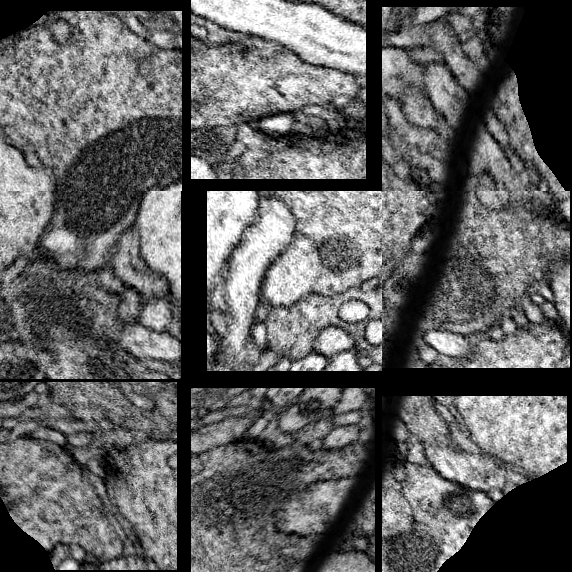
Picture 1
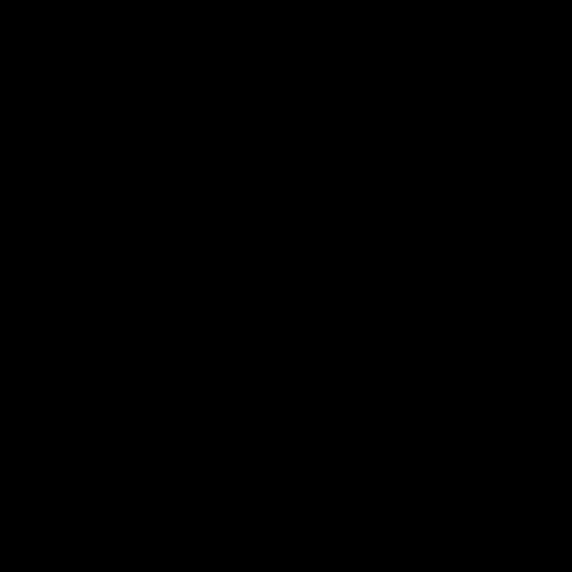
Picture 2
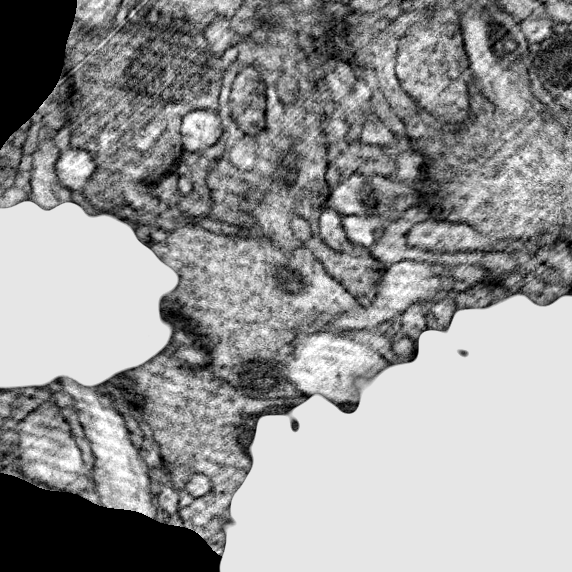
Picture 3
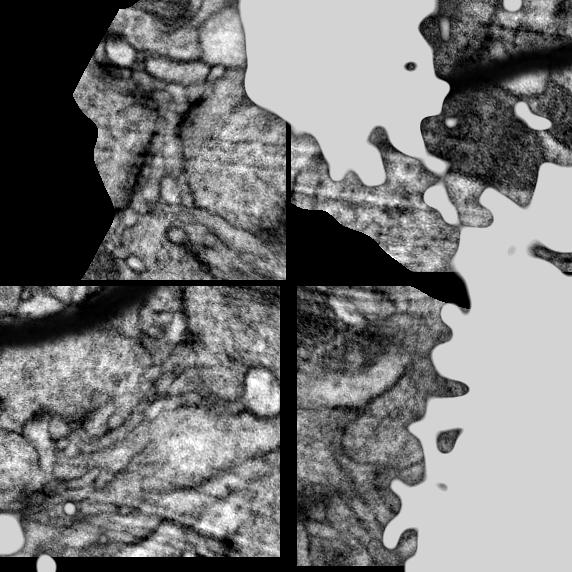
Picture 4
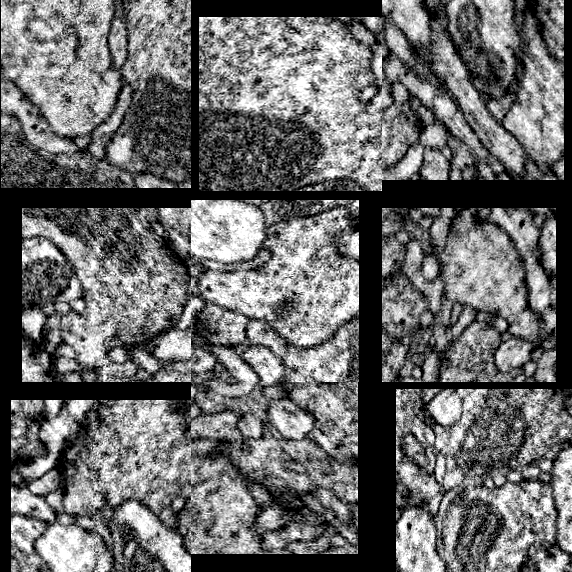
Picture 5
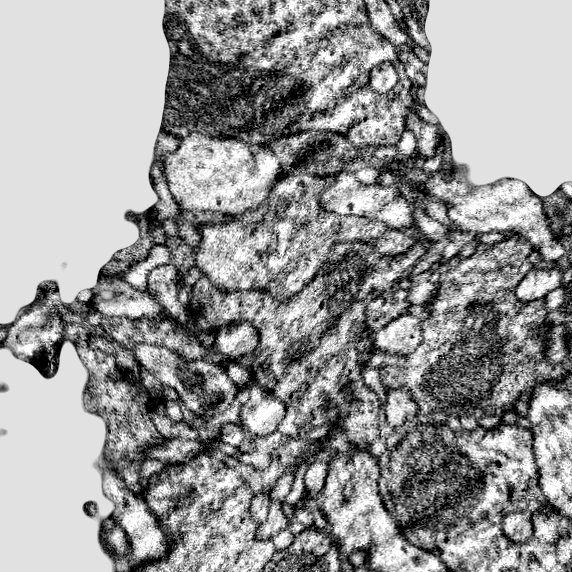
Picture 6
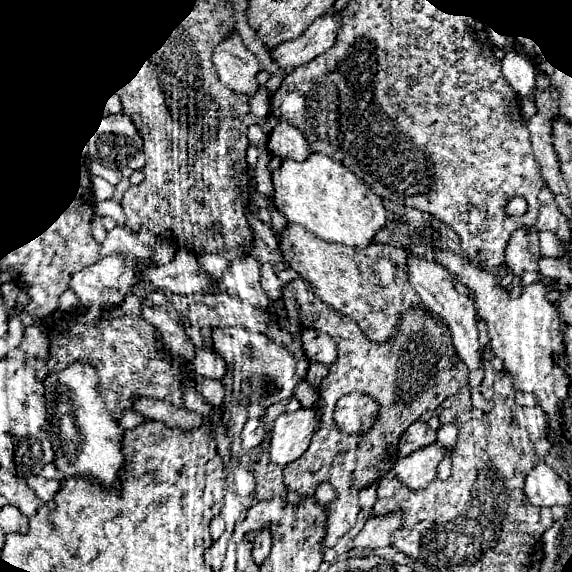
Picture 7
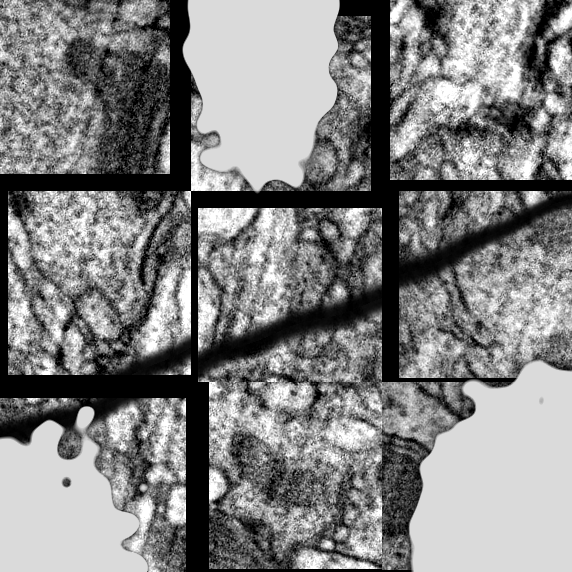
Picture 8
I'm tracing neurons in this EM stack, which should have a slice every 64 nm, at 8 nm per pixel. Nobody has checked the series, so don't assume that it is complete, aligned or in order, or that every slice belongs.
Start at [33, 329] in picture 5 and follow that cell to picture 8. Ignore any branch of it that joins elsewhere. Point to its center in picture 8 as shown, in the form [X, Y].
[411, 28]

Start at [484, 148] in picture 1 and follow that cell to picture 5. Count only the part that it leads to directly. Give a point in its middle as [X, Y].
[480, 269]

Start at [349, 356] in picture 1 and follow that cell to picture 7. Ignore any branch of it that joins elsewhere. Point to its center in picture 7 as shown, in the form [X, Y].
[263, 374]

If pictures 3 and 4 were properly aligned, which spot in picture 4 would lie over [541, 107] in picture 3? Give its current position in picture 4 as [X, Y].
[302, 364]

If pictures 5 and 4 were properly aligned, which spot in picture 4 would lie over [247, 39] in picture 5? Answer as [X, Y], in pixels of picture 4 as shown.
[440, 246]

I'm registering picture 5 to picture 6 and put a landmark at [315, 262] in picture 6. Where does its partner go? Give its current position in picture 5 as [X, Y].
[327, 312]

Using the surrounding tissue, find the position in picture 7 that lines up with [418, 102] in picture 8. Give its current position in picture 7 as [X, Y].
[138, 260]

